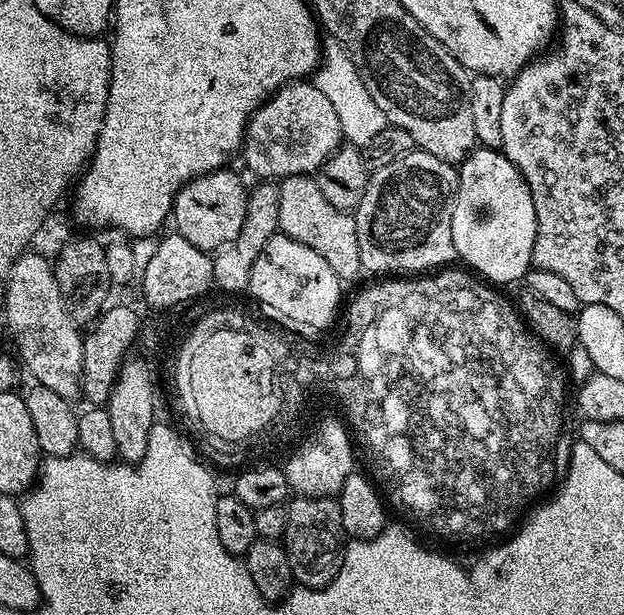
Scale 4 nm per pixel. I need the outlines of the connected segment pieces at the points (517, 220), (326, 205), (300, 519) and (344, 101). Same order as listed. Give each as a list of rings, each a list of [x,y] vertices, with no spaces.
[[[477,146],[458,166],[456,201],[452,207],[452,237],[457,257],[461,261],[464,259],[473,273],[493,285],[504,286],[500,284],[508,284],[511,280],[523,281],[533,267],[532,251],[536,237],[534,202],[522,174],[506,159],[503,151]]]
[[[311,175],[285,176],[278,184],[278,222],[283,235],[310,246],[310,250],[326,258],[330,270],[342,282],[356,280],[362,276],[362,258],[358,250],[358,226],[352,212],[338,210],[322,194],[318,182]]]
[[[296,496],[287,501],[286,507],[288,517],[282,543],[290,558],[293,581],[302,588],[324,588],[334,582],[346,551],[339,499],[331,496]]]
[[[328,42],[323,45],[322,59],[314,73],[314,83],[318,90],[322,90],[322,94],[326,94],[326,98],[337,111],[342,134],[347,143],[362,146],[389,127],[382,110],[378,110],[378,102],[370,98],[370,90],[366,90],[366,82],[362,82],[356,63],[350,58],[343,44]]]

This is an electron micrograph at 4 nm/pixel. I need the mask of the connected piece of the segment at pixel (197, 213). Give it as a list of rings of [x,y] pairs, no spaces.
[[[221,170],[195,176],[189,184],[183,184],[176,202],[172,206],[175,231],[186,238],[191,245],[209,254],[214,254],[222,246],[234,242],[246,222],[246,206],[249,189],[244,188],[244,180],[236,172]]]

